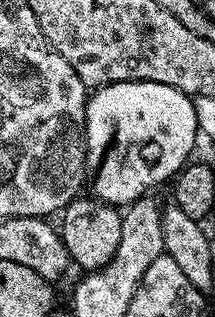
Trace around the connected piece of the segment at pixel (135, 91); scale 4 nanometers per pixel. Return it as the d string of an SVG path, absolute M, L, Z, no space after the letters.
M131 80L117 84L105 84L95 89L87 97L84 105L84 123L86 125L86 160L89 165L100 164L96 173L91 173L91 195L113 206L127 206L147 197L151 188L159 184L167 185L176 173L189 163L192 147L196 144L198 129L196 111L192 105L193 97L158 82Z

